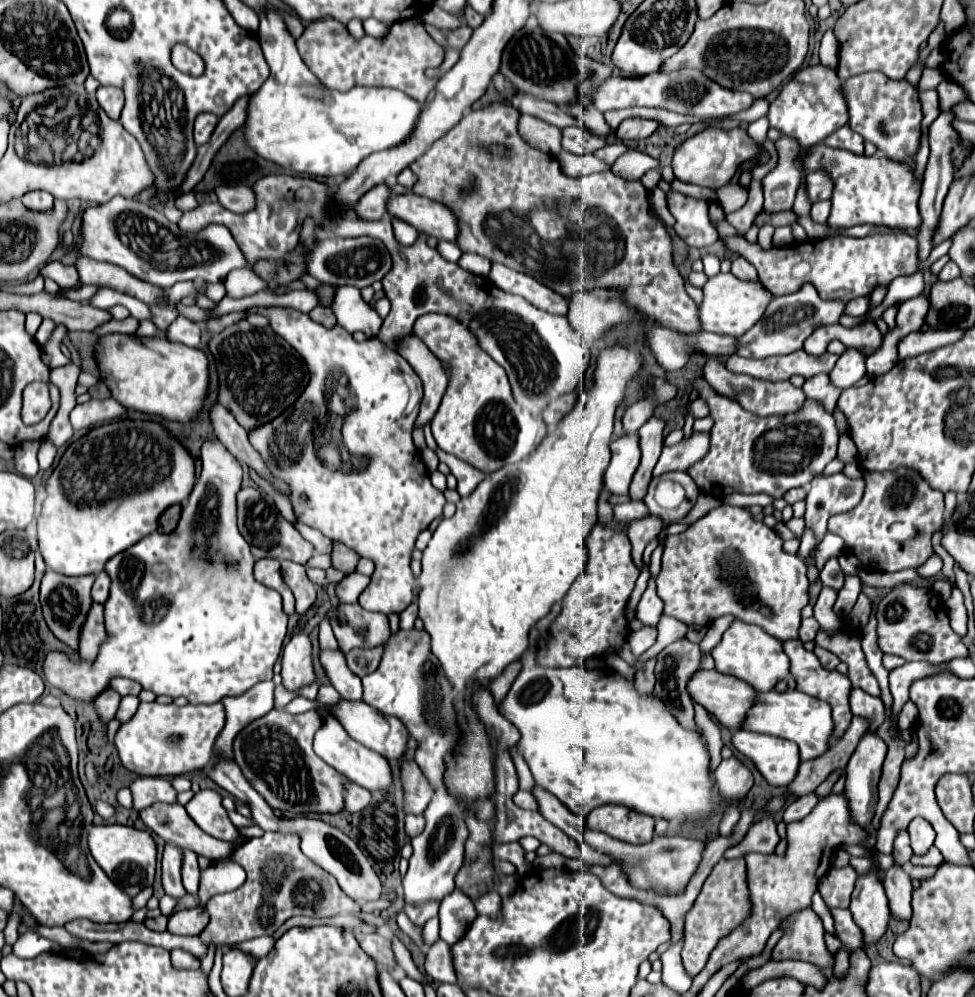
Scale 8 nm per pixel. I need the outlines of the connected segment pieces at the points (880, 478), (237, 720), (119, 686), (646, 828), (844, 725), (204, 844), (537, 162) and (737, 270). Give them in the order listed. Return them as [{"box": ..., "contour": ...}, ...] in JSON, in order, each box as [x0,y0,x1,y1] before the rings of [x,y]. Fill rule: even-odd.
[{"box":[828,467,944,573],"contour":[[[898,467],[896,471],[862,471],[864,477],[864,497],[858,507],[850,513],[840,513],[830,519],[828,531],[840,535],[846,541],[846,551],[856,555],[864,569],[894,573],[906,567],[920,567],[928,557],[934,555],[932,533],[942,527],[944,495],[932,489],[926,479],[910,467]],[[896,477],[896,479],[894,479]],[[896,521],[910,521],[918,529],[916,541],[898,543],[888,535],[888,527]]]},{"box":[210,681,274,763],"contour":[[[262,681],[262,683],[254,685],[254,689],[242,693],[242,695],[238,695],[238,697],[224,697],[224,699],[222,699],[222,705],[224,705],[224,709],[226,709],[226,725],[224,725],[224,729],[220,731],[220,735],[218,735],[218,739],[216,739],[216,743],[214,743],[214,757],[212,757],[210,763],[214,763],[214,759],[224,759],[224,757],[232,761],[232,759],[234,759],[234,753],[232,753],[234,737],[236,737],[246,725],[250,725],[252,721],[260,719],[262,715],[266,715],[268,711],[274,709],[274,683],[272,683],[272,681]]]},{"box":[110,679,142,695],"contour":[[[114,679],[110,687],[120,695],[138,695],[142,691],[142,687],[130,679]]]},{"box":[586,805,654,843],"contour":[[[624,805],[596,807],[586,817],[586,823],[590,825],[590,829],[602,831],[602,833],[622,839],[626,843],[650,841],[650,837],[654,837],[654,817],[636,813]]]},{"box":[784,639,852,739],"contour":[[[800,639],[786,641],[786,643],[784,643],[784,653],[786,653],[788,659],[790,659],[790,673],[792,673],[792,677],[794,677],[796,683],[798,683],[798,691],[802,691],[802,693],[806,693],[806,695],[812,695],[812,697],[816,697],[816,699],[820,699],[820,701],[826,701],[826,703],[832,707],[832,719],[834,719],[832,739],[840,739],[840,737],[846,733],[846,729],[848,729],[848,725],[850,725],[850,721],[852,721],[852,713],[850,713],[850,705],[848,705],[848,697],[850,697],[852,685],[850,685],[848,677],[842,675],[842,673],[838,673],[838,671],[826,671],[826,669],[820,665],[818,657],[816,657],[812,651],[806,651],[806,649],[802,647],[802,641],[800,641]]]},{"box":[140,803,232,859],"contour":[[[154,803],[140,811],[140,819],[164,841],[182,849],[192,849],[208,859],[222,859],[230,855],[232,843],[218,841],[208,833],[202,833],[202,829],[194,825],[194,819],[178,803]]]},{"box":[410,101,702,331],"contour":[[[498,101],[498,103],[490,103],[488,107],[482,107],[478,111],[468,113],[458,125],[454,125],[444,137],[440,137],[418,161],[414,161],[410,165],[412,173],[416,175],[416,185],[414,185],[414,193],[428,197],[432,201],[438,201],[442,205],[446,205],[456,217],[458,217],[458,237],[456,237],[456,245],[460,247],[462,253],[476,253],[482,257],[488,257],[490,261],[502,263],[514,271],[526,273],[530,277],[534,277],[536,281],[540,281],[542,285],[554,289],[556,293],[570,297],[570,293],[588,289],[588,287],[616,287],[622,289],[626,293],[626,299],[642,309],[650,319],[672,327],[676,331],[700,331],[702,327],[698,327],[698,311],[696,311],[696,303],[688,297],[688,293],[684,291],[684,279],[678,273],[678,269],[672,263],[672,239],[662,223],[662,219],[658,219],[652,211],[650,211],[650,203],[648,203],[648,189],[640,183],[640,181],[624,181],[620,177],[616,177],[612,171],[602,171],[602,173],[594,173],[594,175],[586,175],[586,177],[568,177],[562,173],[560,163],[552,157],[546,155],[534,147],[530,147],[516,131],[518,127],[518,117],[520,113],[508,103],[508,101]],[[474,143],[504,143],[506,149],[510,149],[510,157],[490,157],[486,151],[482,151],[480,147],[474,147]]]},{"box":[730,257,756,281],"contour":[[[736,257],[736,259],[732,261],[730,273],[732,273],[734,277],[740,277],[740,279],[754,279],[754,281],[756,281],[756,269],[754,269],[744,257]]]}]

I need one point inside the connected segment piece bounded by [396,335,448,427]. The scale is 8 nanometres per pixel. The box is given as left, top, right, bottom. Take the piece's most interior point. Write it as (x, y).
(429, 369)

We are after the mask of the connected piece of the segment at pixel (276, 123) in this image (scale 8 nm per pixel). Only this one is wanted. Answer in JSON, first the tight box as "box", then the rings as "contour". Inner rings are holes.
{"box":[244,11,420,175],"contour":[[[274,11],[260,15],[258,41],[270,65],[270,77],[250,97],[244,121],[246,145],[258,157],[296,173],[348,175],[364,157],[410,137],[420,105],[406,93],[384,87],[352,87],[342,93],[324,87],[298,55],[296,39]]]}

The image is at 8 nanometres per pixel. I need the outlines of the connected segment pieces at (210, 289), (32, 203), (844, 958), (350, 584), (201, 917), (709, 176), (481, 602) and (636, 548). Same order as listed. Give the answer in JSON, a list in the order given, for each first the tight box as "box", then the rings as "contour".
[{"box":[204,283,224,301],"contour":[[[206,283],[204,295],[212,301],[220,301],[224,297],[224,285],[222,283]]]},{"box":[22,191,54,211],"contour":[[[30,191],[22,197],[22,203],[30,211],[50,211],[54,207],[54,197],[46,191]]]},{"box":[834,951,850,979],"contour":[[[840,951],[836,957],[834,957],[834,977],[836,979],[844,979],[846,973],[850,969],[850,957],[846,951]]]},{"box":[336,573,368,603],"contour":[[[350,573],[346,575],[340,583],[336,583],[336,599],[338,603],[356,603],[358,595],[364,591],[364,587],[368,585],[368,577],[362,573]]]},{"box":[168,907,210,935],"contour":[[[194,907],[194,909],[184,909],[168,919],[168,931],[176,935],[200,935],[202,929],[208,925],[210,915],[204,907]]]},{"box":[672,129,760,189],"contour":[[[710,129],[704,131],[696,137],[690,137],[682,143],[682,147],[674,153],[672,159],[672,169],[676,179],[686,181],[686,183],[696,183],[702,187],[710,187],[710,189],[720,189],[726,183],[730,183],[730,179],[734,177],[736,169],[752,159],[760,157],[760,145],[756,145],[746,131],[742,129],[730,129],[730,131],[718,131],[718,129]]]},{"box":[418,347,642,801],"contour":[[[610,347],[610,349],[604,349],[598,357],[598,365],[596,365],[596,371],[594,371],[594,389],[592,391],[578,391],[578,405],[572,413],[568,413],[560,423],[558,427],[554,429],[554,433],[550,433],[542,445],[536,449],[536,453],[526,459],[526,461],[520,461],[520,463],[514,463],[514,465],[506,465],[490,475],[486,475],[486,479],[474,489],[472,495],[464,497],[458,501],[456,505],[456,513],[450,517],[450,519],[442,519],[440,525],[436,527],[436,531],[432,533],[432,539],[428,543],[428,547],[424,549],[424,557],[422,557],[422,575],[418,577],[420,581],[420,593],[418,593],[418,605],[420,605],[420,619],[424,621],[424,629],[430,633],[432,637],[432,653],[442,661],[442,667],[448,675],[448,679],[452,681],[454,685],[454,705],[456,705],[456,711],[458,711],[458,717],[462,721],[462,729],[464,729],[464,735],[462,735],[462,745],[458,747],[456,755],[448,757],[448,771],[446,771],[446,785],[448,789],[462,797],[464,801],[476,801],[480,797],[492,797],[494,793],[494,769],[492,769],[492,755],[494,755],[494,749],[492,749],[492,743],[490,743],[490,735],[488,731],[484,729],[484,725],[478,721],[474,709],[472,709],[472,699],[466,695],[466,687],[474,681],[478,681],[478,687],[488,687],[488,681],[494,679],[496,675],[500,675],[504,671],[506,665],[510,665],[512,661],[520,659],[522,653],[528,649],[528,631],[532,629],[532,625],[542,619],[550,607],[556,603],[556,601],[562,601],[562,597],[568,593],[570,585],[576,581],[576,577],[584,571],[586,563],[588,563],[588,549],[586,549],[586,537],[590,533],[590,529],[596,525],[596,501],[598,501],[598,495],[602,491],[602,473],[606,471],[606,465],[610,463],[610,441],[612,441],[612,429],[614,429],[614,411],[618,407],[618,403],[622,401],[624,397],[624,391],[626,391],[626,383],[640,371],[642,367],[642,361],[638,357],[638,353],[634,349],[628,349],[628,347]]]},{"box":[628,517,662,567],"contour":[[[646,517],[646,519],[638,519],[632,521],[628,527],[628,537],[632,543],[632,559],[638,567],[642,567],[642,551],[646,547],[648,541],[652,541],[662,529],[662,519],[660,517]]]}]

